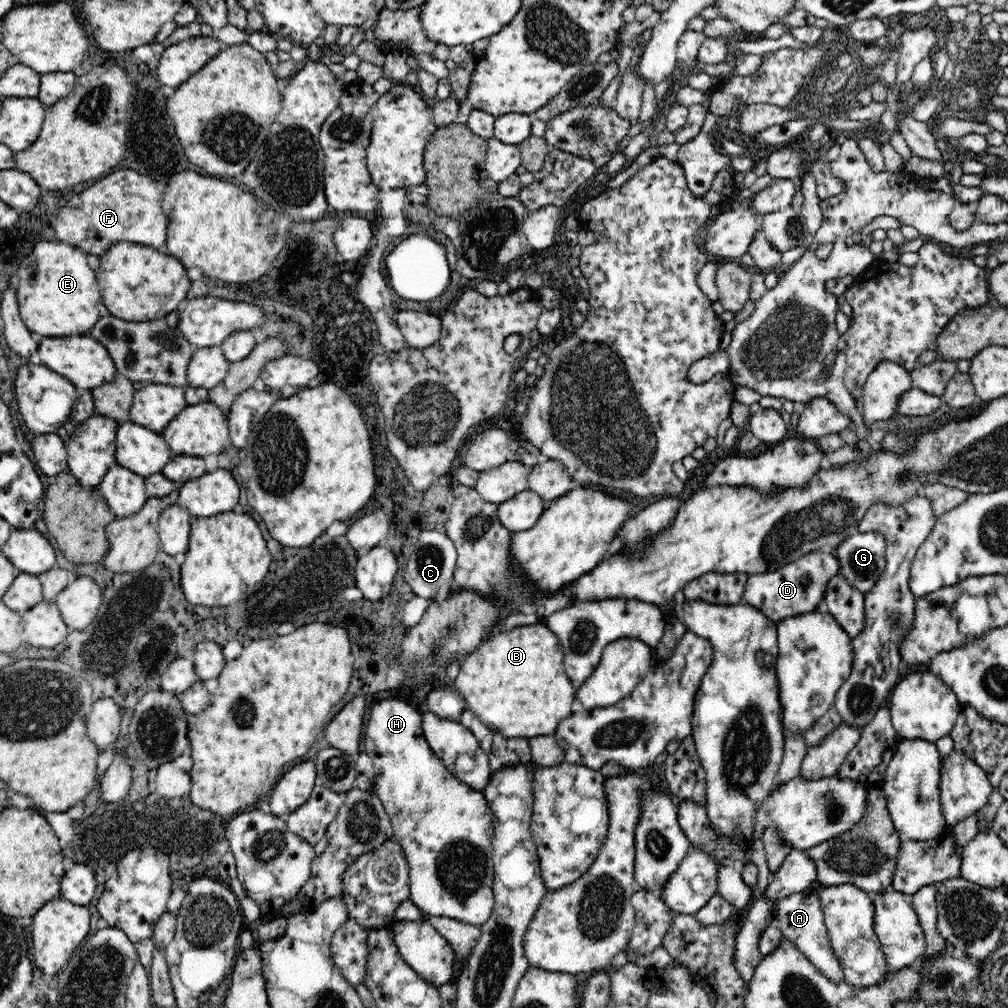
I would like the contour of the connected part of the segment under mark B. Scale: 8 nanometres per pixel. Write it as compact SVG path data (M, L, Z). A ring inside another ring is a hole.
M542 624L520 626L490 638L474 652L470 652L460 664L460 672L452 684L454 689L458 690L458 694L462 694L464 700L468 700L467 708L470 708L484 724L506 728L506 730L498 730L500 734L508 738L526 737L527 739L552 735L556 732L560 720L570 716L570 704L574 702L576 696L574 686L564 672L562 660L564 660L564 652L560 652L558 636L554 636L550 628Z

